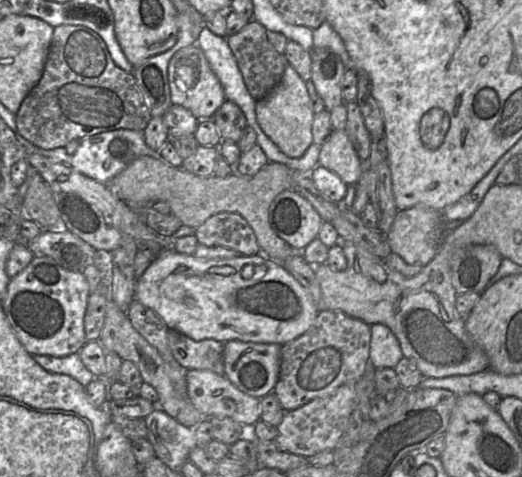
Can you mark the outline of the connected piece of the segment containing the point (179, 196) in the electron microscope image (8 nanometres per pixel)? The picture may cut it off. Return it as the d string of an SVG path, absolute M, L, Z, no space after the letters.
M147 155L134 159L123 171L105 184L117 198L124 201L130 208L150 208L157 201L167 202L170 206L171 214L179 218L183 225L193 229L199 227L209 217L221 212L239 214L252 228L260 247L260 253L270 260L283 263L289 257L301 252L293 249L273 231L269 223L269 208L278 194L293 189L293 172L292 169L282 163L269 162L253 176L241 176L234 172L224 178L215 175L200 177L181 167L169 165L157 155Z

